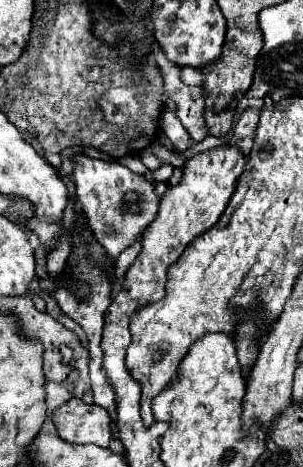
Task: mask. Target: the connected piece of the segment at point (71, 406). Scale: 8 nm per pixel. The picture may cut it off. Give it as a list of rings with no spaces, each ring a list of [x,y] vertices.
[[[72,398],[52,414],[58,436],[72,444],[96,444],[108,448],[112,438],[112,418],[108,410]]]

